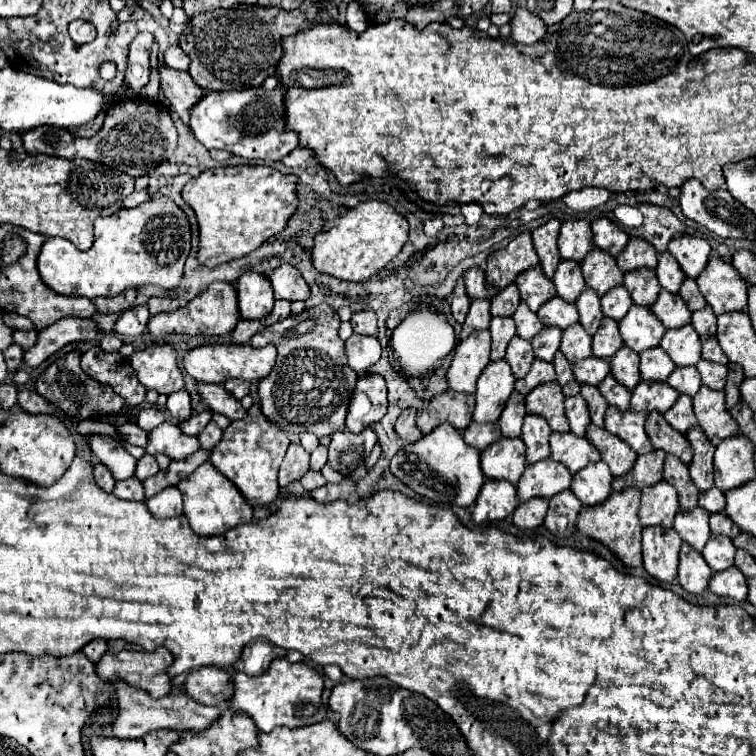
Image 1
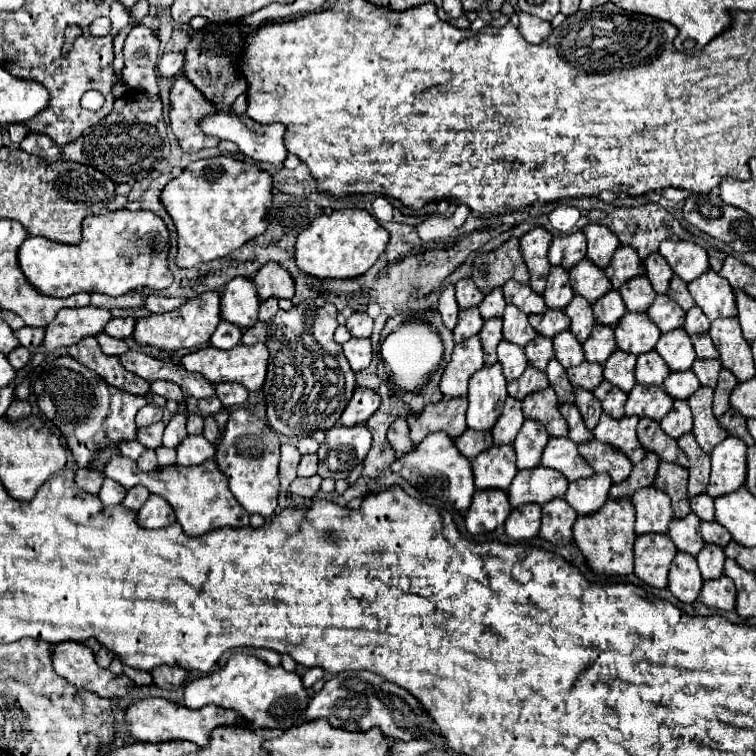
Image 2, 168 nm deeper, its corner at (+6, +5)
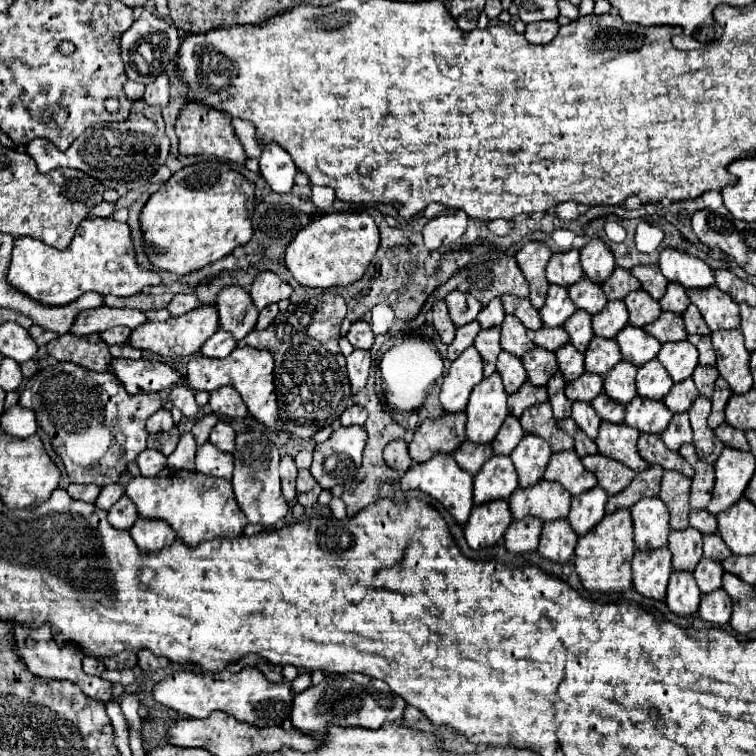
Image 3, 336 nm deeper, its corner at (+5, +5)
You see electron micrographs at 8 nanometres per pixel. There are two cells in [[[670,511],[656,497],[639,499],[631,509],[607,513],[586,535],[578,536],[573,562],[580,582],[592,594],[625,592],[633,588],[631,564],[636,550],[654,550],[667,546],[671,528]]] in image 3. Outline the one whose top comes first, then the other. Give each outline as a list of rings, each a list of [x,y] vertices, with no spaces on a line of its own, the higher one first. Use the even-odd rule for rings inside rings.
[[[658,496],[639,499],[629,511],[637,550],[654,550],[667,546],[671,533],[670,511]]]
[[[629,509],[607,513],[586,535],[578,536],[573,562],[580,582],[592,594],[625,592],[633,588],[631,564],[637,547]]]

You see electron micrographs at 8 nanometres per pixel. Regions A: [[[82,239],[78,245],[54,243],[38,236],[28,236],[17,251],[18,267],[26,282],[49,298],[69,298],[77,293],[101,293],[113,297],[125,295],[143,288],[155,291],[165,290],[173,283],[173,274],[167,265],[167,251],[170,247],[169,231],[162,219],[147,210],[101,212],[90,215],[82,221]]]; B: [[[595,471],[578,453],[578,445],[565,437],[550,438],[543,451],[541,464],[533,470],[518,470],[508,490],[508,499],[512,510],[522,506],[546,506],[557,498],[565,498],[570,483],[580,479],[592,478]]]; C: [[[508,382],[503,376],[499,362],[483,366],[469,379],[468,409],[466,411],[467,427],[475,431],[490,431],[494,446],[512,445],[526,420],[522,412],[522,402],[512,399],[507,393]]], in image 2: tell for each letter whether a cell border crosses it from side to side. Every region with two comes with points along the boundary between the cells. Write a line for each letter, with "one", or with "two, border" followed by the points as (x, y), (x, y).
A: one
B: two, border (540, 466), (558, 470), (569, 484)
C: two, border (508, 396), (500, 414), (491, 431)

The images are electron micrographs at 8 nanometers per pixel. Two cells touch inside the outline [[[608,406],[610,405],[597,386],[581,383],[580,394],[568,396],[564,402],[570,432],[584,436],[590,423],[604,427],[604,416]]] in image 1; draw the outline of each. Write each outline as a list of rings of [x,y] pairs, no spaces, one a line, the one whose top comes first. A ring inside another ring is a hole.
[[[581,383],[580,394],[587,404],[591,423],[604,427],[605,412],[610,405],[607,403],[607,400],[604,399],[601,392],[599,392],[597,386]]]
[[[581,394],[568,396],[564,402],[565,414],[570,424],[570,432],[584,436],[588,424],[591,423],[590,412]]]

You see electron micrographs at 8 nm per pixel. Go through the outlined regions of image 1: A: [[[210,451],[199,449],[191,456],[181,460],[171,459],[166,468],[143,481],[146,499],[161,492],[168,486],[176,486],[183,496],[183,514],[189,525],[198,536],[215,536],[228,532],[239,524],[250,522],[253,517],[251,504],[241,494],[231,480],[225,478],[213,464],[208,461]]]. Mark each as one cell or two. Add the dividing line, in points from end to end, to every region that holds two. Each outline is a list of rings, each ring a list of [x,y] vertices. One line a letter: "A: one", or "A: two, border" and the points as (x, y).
A: two, border (207, 461), (201, 463), (175, 485)

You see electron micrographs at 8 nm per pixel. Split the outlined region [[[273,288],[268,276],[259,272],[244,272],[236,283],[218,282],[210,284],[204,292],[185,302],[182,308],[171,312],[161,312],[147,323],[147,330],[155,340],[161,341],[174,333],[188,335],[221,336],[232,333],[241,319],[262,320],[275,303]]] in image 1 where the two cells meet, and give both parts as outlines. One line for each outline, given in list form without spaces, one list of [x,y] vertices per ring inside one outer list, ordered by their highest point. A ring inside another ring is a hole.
[[[244,272],[235,285],[242,319],[262,320],[271,313],[276,298],[268,276]]]
[[[218,282],[210,284],[207,290],[195,296],[191,301],[185,302],[182,308],[151,316],[151,319],[147,323],[147,330],[157,341],[161,341],[167,335],[174,333],[221,336],[223,334],[232,333],[236,324],[238,324],[241,319],[236,285],[234,283]]]

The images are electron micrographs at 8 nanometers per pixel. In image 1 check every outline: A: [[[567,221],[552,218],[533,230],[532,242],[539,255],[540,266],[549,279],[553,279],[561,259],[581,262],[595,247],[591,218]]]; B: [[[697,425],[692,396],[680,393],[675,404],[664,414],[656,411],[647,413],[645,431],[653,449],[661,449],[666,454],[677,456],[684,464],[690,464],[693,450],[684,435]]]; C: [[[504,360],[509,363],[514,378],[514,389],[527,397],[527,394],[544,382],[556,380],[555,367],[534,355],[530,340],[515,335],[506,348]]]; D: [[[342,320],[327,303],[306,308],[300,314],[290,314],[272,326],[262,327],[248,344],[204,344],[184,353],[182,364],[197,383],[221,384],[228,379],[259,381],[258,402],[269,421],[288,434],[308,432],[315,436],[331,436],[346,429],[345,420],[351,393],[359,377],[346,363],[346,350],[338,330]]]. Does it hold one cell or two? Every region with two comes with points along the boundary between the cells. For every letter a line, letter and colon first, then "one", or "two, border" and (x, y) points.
A: two, border (562, 221), (557, 239), (557, 249), (562, 258)
B: two, border (664, 414), (664, 418), (676, 430), (684, 434)
C: two, border (536, 357), (532, 361), (527, 373), (516, 379)
D: two, border (249, 345), (264, 346), (272, 344), (276, 348), (274, 365), (268, 374), (258, 380)

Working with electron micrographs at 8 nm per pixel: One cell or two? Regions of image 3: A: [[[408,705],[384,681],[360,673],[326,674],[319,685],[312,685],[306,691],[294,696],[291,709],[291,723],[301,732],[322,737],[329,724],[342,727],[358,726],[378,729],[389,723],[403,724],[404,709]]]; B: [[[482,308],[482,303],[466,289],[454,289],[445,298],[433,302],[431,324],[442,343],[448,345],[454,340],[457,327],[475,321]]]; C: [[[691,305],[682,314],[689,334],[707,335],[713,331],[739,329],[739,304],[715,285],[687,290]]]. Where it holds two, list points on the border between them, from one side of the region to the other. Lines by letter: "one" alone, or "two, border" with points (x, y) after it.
A: one
B: two, border (445, 298), (448, 316), (456, 328)
C: two, border (691, 304), (697, 308), (711, 331)

